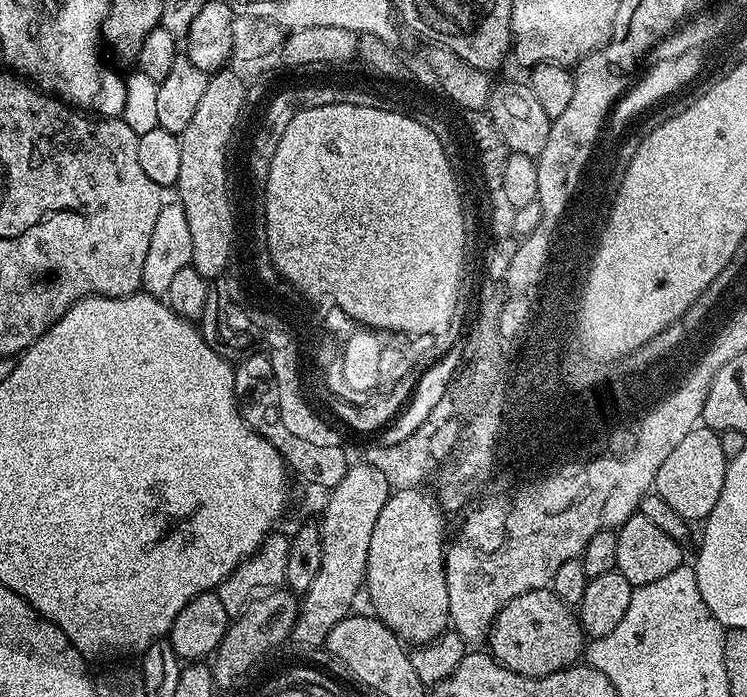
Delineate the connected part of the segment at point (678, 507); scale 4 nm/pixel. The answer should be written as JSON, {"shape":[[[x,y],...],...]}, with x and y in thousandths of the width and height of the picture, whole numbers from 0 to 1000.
{"shape":[[[933,611],[929,617],[924,617],[924,623],[918,623],[918,628],[913,628],[913,636],[893,654],[892,663],[886,663],[886,670],[881,673],[877,710],[884,712],[886,720],[892,720],[892,726],[897,726],[897,732],[902,732],[902,737],[908,737],[914,746],[941,749],[948,745],[950,732],[956,732],[961,709],[967,709],[967,692],[972,692],[975,661],[976,656],[967,651],[964,621],[957,620],[954,614]]]}

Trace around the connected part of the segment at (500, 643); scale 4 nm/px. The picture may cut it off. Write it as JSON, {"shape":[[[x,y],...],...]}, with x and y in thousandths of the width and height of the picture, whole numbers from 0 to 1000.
{"shape":[[[735,842],[707,848],[675,867],[659,895],[659,905],[651,914],[651,924],[655,924],[652,928],[669,953],[677,954],[680,960],[685,960],[701,971],[723,974],[738,966],[755,963],[775,948],[772,944],[775,938],[778,943],[782,933],[782,911],[775,891],[767,882],[764,885],[763,878],[762,868],[755,867],[740,854]]]}

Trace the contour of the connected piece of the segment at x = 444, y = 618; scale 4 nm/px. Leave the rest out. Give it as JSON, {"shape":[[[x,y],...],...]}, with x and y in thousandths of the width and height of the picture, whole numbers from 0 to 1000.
{"shape":[[[541,700],[521,710],[495,772],[489,842],[498,875],[537,920],[557,927],[588,917],[602,895],[593,740],[589,719],[577,704]]]}

